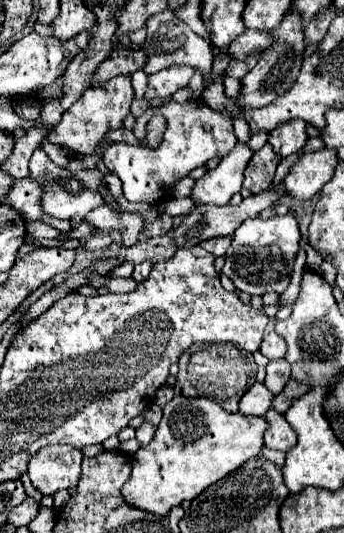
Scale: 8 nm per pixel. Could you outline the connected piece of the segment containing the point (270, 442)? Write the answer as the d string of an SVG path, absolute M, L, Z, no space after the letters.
M269 409L263 417L269 423L267 433L265 433L265 445L269 449L289 451L297 443L297 435L291 429L291 425L285 421L285 417L281 413L277 413L275 409Z

